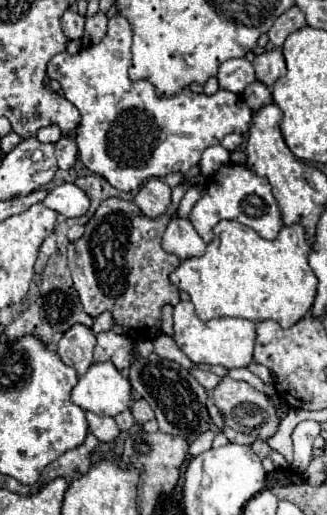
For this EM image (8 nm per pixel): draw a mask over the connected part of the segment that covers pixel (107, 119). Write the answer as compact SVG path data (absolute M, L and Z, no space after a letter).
M123 16L109 20L109 30L101 44L83 48L77 56L61 52L53 56L47 64L47 76L61 84L61 90L69 102L73 102L81 112L81 124L77 126L77 136L73 140L79 146L81 162L95 174L103 176L111 186L123 192L137 192L139 186L157 176L167 176L171 172L187 174L193 166L199 164L205 148L219 144L227 134L237 132L245 134L251 126L253 112L247 108L243 96L219 90L213 96L193 94L189 88L179 92L173 98L157 98L153 84L147 80L133 82L127 74L129 52L131 52L131 24Z

